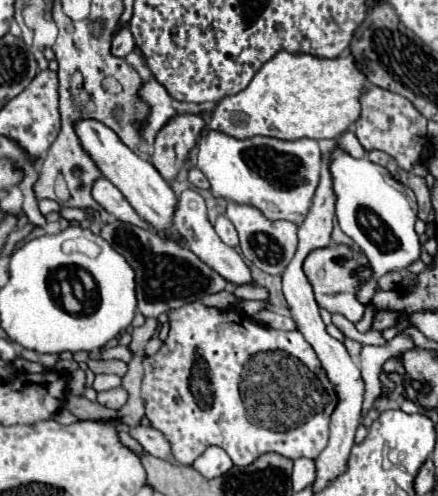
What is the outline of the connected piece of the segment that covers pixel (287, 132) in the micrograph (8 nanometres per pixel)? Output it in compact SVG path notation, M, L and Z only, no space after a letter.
M281 51L259 69L259 73L253 77L247 89L243 89L237 95L223 97L217 103L207 129L227 133L235 139L247 139L255 135L275 137L283 141L297 141L303 137L317 139L317 141L335 139L341 133L345 133L359 117L359 111L361 111L359 97L363 93L363 79L365 77L355 67L351 55L337 57L337 59L319 59L313 55L293 55L293 53Z

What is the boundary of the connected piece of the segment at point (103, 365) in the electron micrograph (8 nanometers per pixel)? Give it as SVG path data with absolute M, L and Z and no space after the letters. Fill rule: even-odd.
M87 361L87 367L97 375L97 373L115 373L123 377L127 373L127 365L123 361Z

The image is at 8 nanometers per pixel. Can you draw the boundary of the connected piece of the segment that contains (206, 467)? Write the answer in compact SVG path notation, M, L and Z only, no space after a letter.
M209 447L203 455L199 455L193 463L193 469L197 469L205 479L215 479L227 473L233 467L233 461L221 447Z

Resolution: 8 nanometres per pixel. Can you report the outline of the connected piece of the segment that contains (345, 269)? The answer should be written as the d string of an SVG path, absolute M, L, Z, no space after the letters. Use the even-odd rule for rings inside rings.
M329 245L323 249L315 249L313 253L309 253L309 257L303 263L305 275L307 275L309 283L313 285L315 299L317 299L319 307L325 307L331 313L341 313L353 323L357 323L363 317L363 309L365 309L355 299L355 291L359 289L359 281L353 277L353 273L359 267L359 263L361 263L361 267L369 265L363 253L359 253L351 247L345 247L345 245Z

